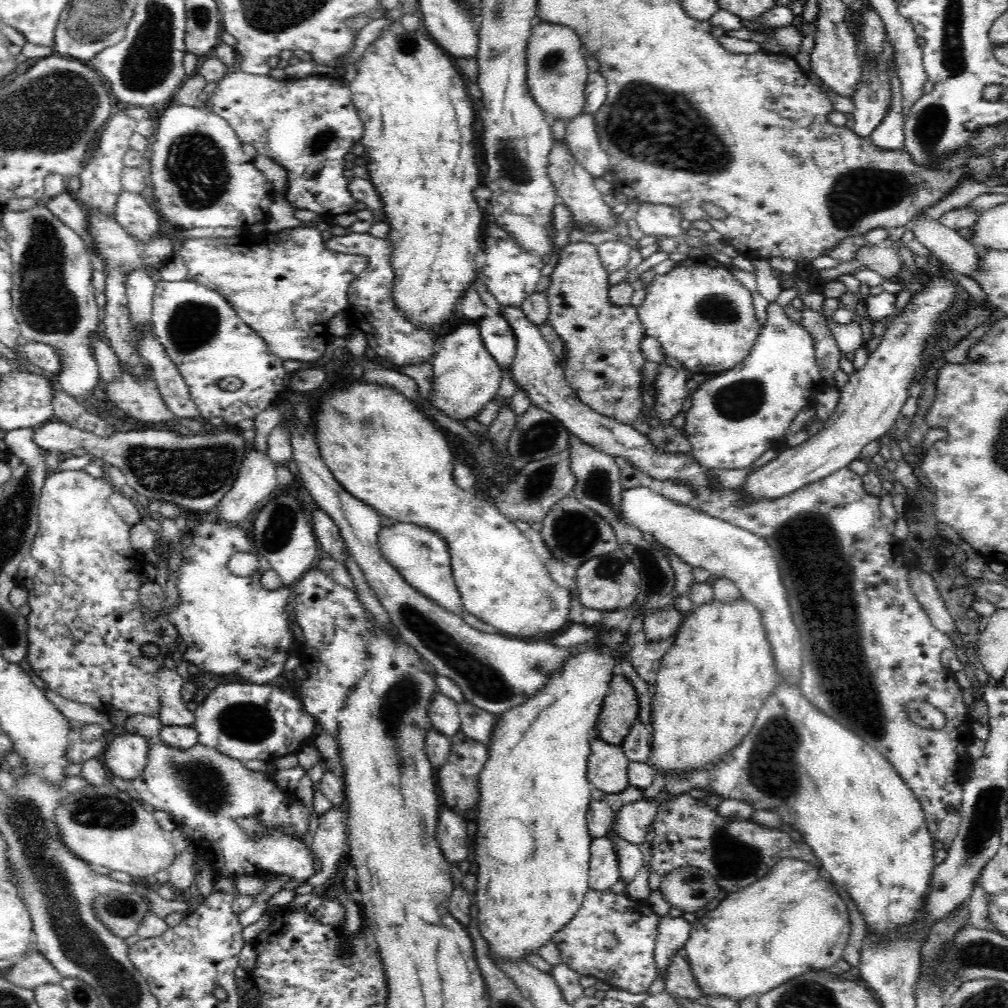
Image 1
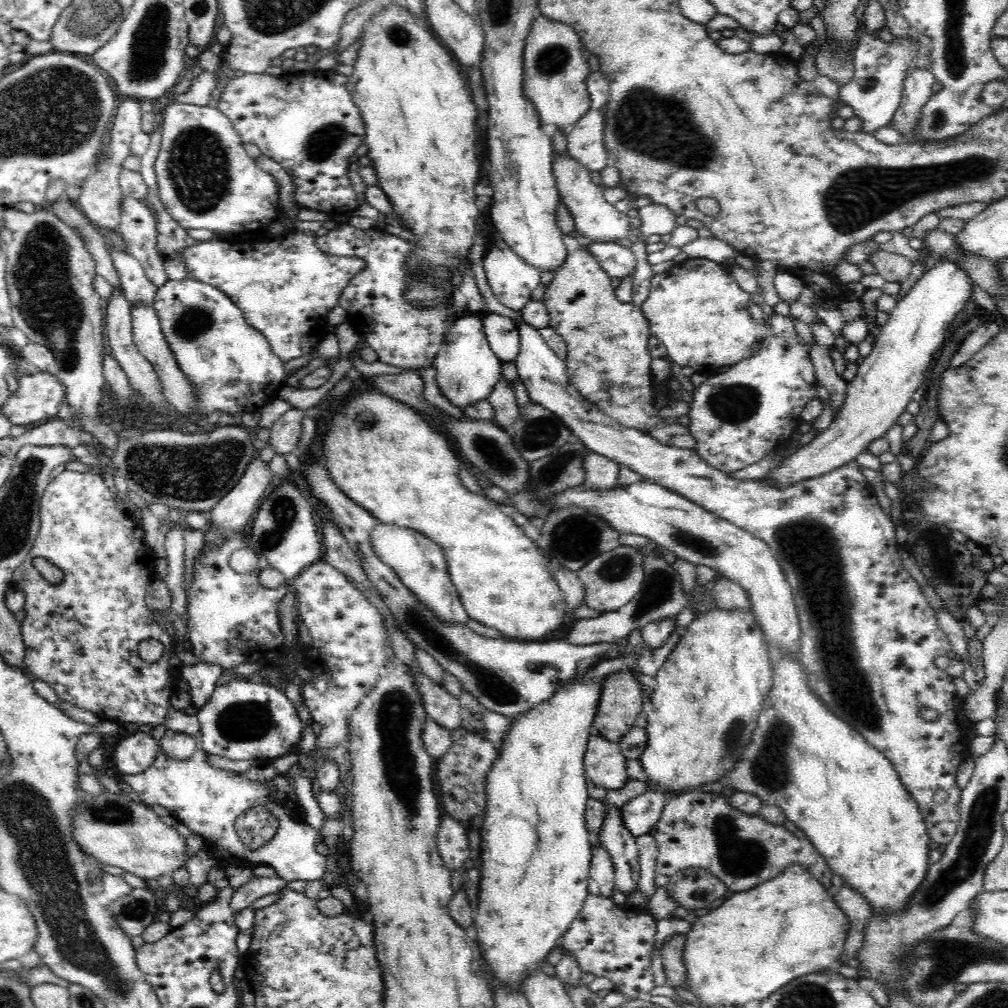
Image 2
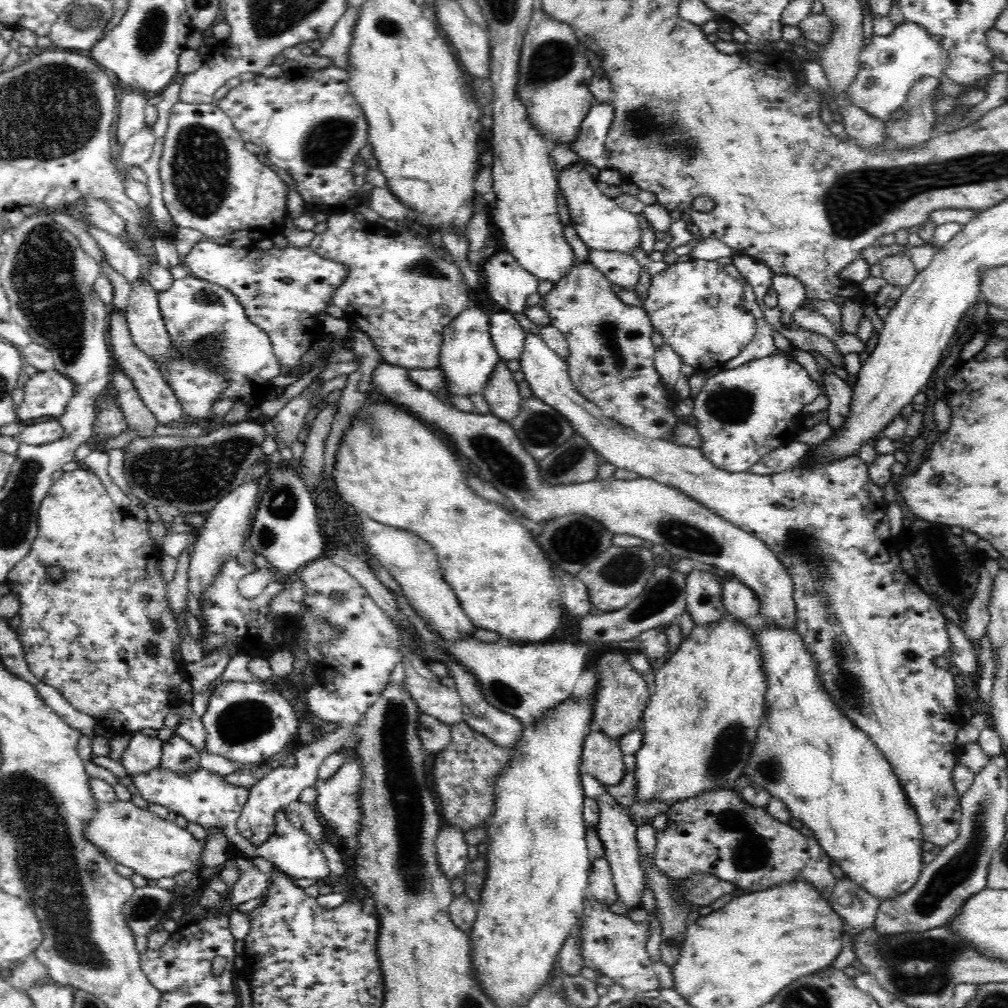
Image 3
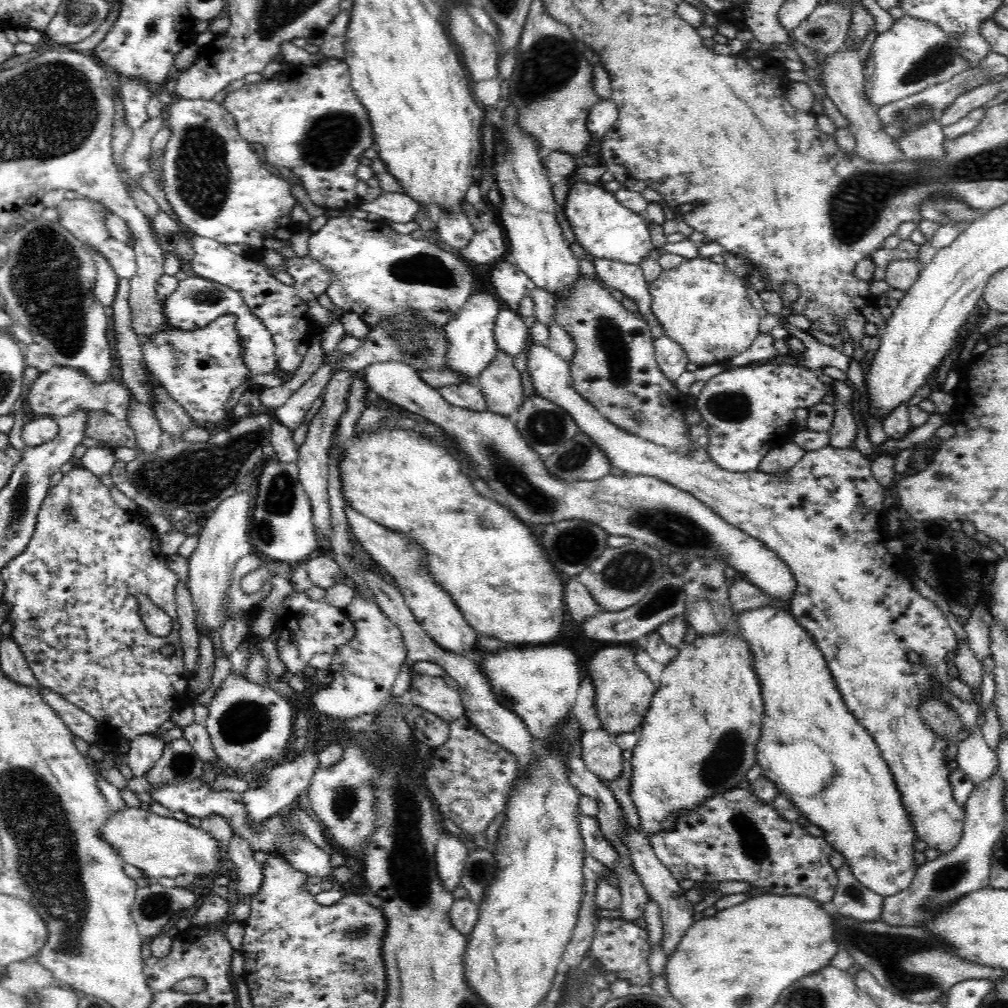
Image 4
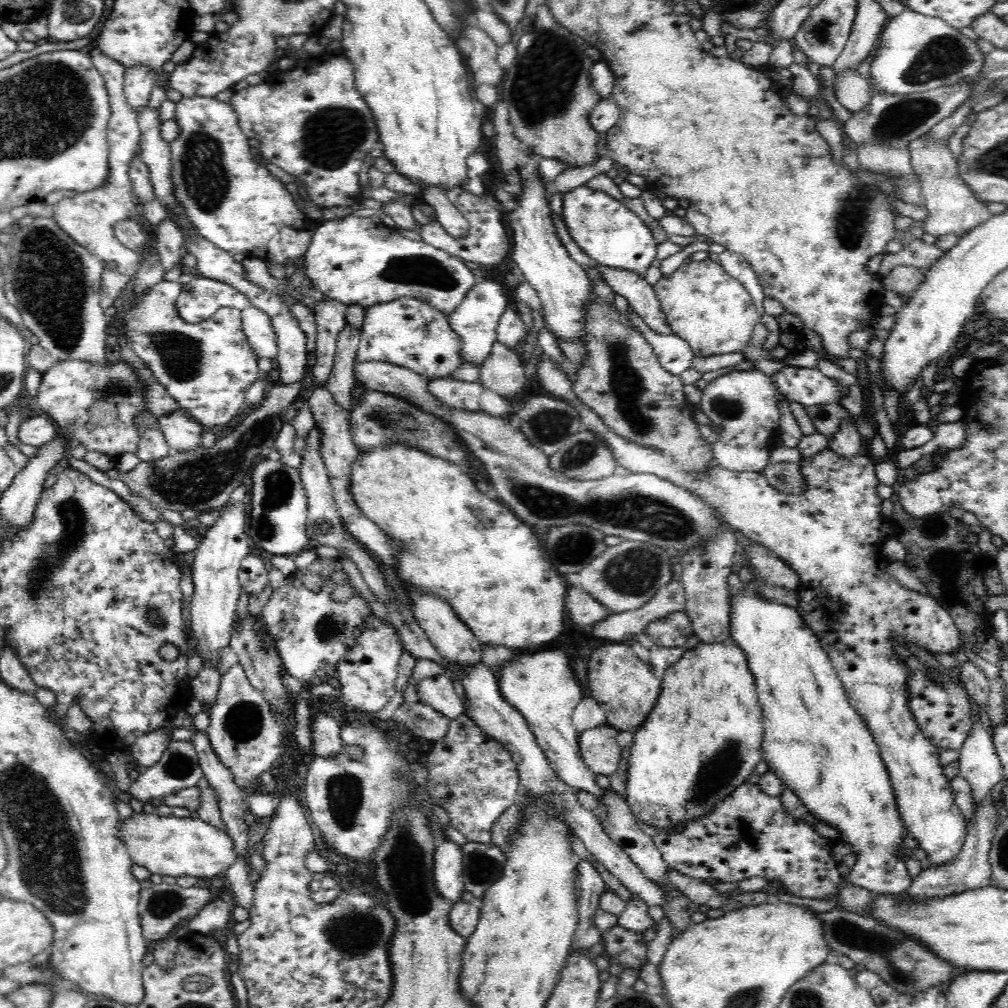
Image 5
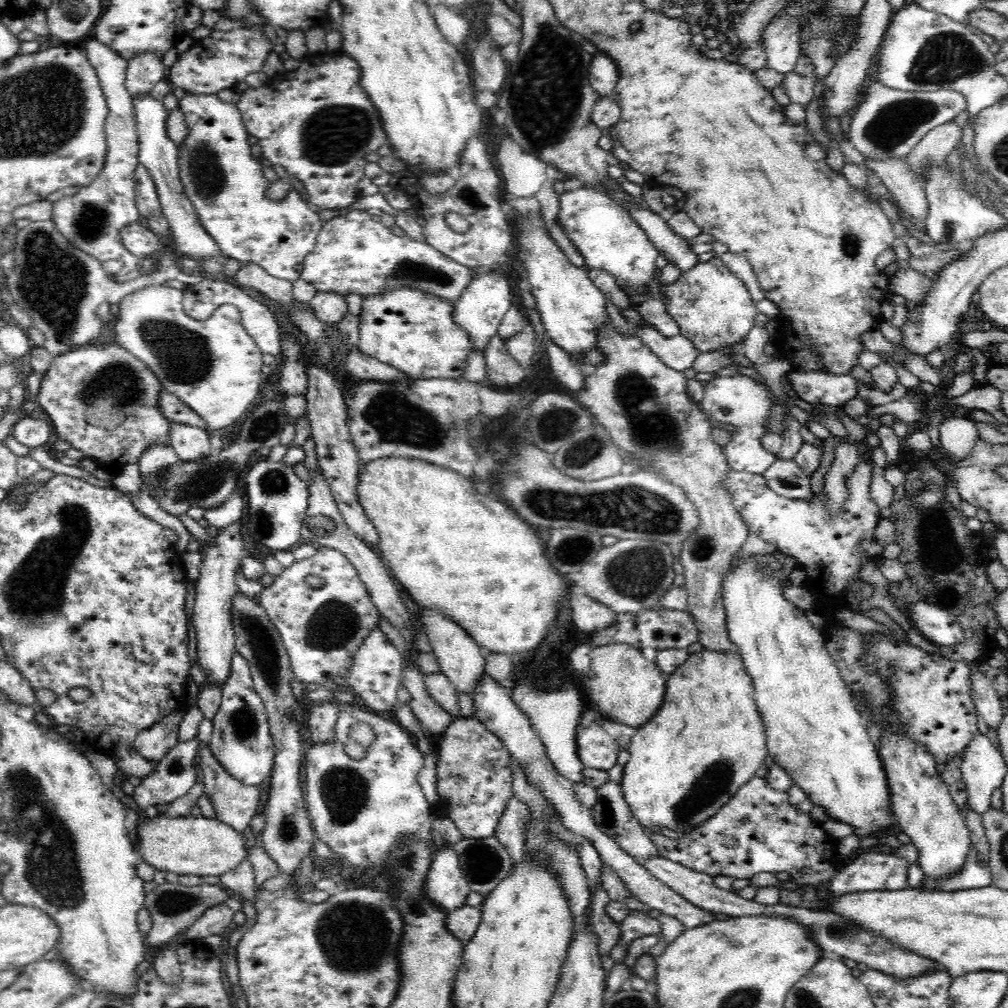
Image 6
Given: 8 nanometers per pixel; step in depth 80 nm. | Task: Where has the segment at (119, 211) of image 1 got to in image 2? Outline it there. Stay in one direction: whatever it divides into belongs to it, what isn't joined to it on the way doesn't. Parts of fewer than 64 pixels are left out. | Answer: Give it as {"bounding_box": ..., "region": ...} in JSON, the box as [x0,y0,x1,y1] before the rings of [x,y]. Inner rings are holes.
{"bounding_box":[118,198,168,288],"region":[[[124,198],[122,204],[118,233],[123,238],[125,250],[142,263],[147,279],[160,288],[168,282],[168,275],[165,261],[156,249],[155,211],[147,202],[134,198]]]}

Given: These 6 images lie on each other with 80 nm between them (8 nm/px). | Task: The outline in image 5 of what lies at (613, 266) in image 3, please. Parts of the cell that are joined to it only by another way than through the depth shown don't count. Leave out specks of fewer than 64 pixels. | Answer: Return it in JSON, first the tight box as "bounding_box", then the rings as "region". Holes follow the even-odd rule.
{"bounding_box":[598,266,673,336],"region":[[[598,266],[598,269],[615,294],[624,296],[629,302],[629,306],[643,318],[654,332],[664,336],[673,334],[666,315],[662,313],[662,307],[660,307],[660,301],[654,292],[654,287],[644,277],[621,268]]]}

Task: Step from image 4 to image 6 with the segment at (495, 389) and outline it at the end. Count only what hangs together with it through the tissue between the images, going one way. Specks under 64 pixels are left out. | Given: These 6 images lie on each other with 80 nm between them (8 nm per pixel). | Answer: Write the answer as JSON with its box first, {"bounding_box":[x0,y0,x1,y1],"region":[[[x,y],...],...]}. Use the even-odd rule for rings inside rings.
{"bounding_box":[485,334,524,390],"region":[[[494,334],[489,345],[485,348],[486,382],[492,388],[505,390],[506,388],[518,388],[520,380],[524,378],[524,369],[514,360],[508,352],[505,340],[499,334]]]}

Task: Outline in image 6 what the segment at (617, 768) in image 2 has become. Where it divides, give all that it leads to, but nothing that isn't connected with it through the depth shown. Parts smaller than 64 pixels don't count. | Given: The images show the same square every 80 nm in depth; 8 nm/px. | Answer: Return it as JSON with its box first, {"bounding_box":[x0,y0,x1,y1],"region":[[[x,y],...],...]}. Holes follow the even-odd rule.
{"bounding_box":[575,721,637,771],"region":[[[598,721],[593,722],[590,726],[584,726],[578,723],[575,732],[575,743],[577,744],[577,751],[579,754],[579,759],[582,764],[588,768],[597,768],[600,770],[607,771],[612,768],[614,764],[621,761],[619,756],[619,750],[621,749],[616,742],[616,738],[620,735],[626,735],[632,738],[637,732],[637,728],[633,726],[628,726],[622,724],[621,722],[607,721],[598,723]]]}

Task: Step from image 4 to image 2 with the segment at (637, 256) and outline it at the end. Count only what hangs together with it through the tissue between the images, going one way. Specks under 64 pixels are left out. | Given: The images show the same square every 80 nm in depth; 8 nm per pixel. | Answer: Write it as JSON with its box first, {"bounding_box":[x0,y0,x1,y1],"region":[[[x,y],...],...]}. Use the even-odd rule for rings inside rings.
{"bounding_box":[552,153,637,244],"region":[[[568,153],[566,155],[554,154],[552,173],[556,179],[557,190],[560,194],[562,207],[567,208],[572,215],[575,231],[590,238],[594,244],[617,243],[618,240],[635,239],[637,234],[636,221],[628,217],[627,213],[616,208],[605,200],[598,185],[592,182],[590,171],[581,165]]]}

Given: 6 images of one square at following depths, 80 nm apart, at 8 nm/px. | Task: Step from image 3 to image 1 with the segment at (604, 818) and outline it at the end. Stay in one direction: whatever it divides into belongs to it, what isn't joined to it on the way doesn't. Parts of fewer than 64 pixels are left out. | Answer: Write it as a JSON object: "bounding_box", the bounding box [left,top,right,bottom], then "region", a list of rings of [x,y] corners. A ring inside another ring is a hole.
{"bounding_box":[606,828,643,884],"region":[[[614,828],[608,831],[606,837],[612,841],[618,857],[619,878],[625,884],[630,884],[636,878],[636,874],[643,864],[643,854],[639,846],[616,835]]]}

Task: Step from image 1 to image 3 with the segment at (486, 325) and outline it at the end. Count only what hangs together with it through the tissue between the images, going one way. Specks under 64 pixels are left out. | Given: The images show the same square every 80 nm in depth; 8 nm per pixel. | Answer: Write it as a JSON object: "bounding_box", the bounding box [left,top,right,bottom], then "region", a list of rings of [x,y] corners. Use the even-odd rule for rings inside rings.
{"bounding_box":[490,311,527,361],"region":[[[497,311],[490,316],[490,335],[500,358],[510,361],[520,359],[527,332],[510,311]]]}

